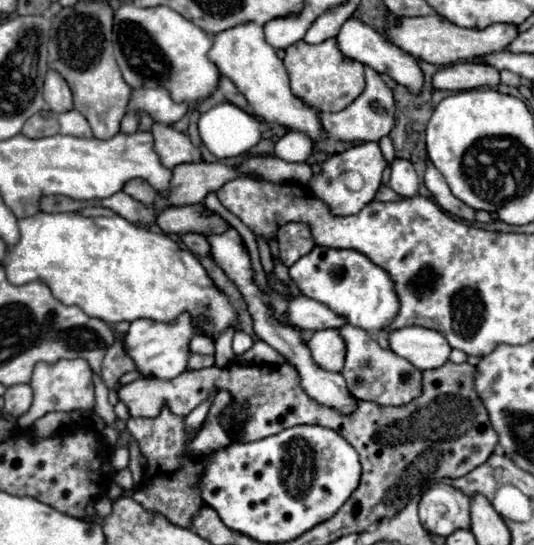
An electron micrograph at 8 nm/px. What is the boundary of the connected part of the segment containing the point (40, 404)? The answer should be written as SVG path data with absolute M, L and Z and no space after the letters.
M62 359L54 365L38 363L34 367L32 375L32 391L34 391L34 403L26 415L22 415L16 425L20 429L30 427L36 419L44 417L52 411L76 411L76 409L94 409L94 385L92 385L92 369L84 359Z

